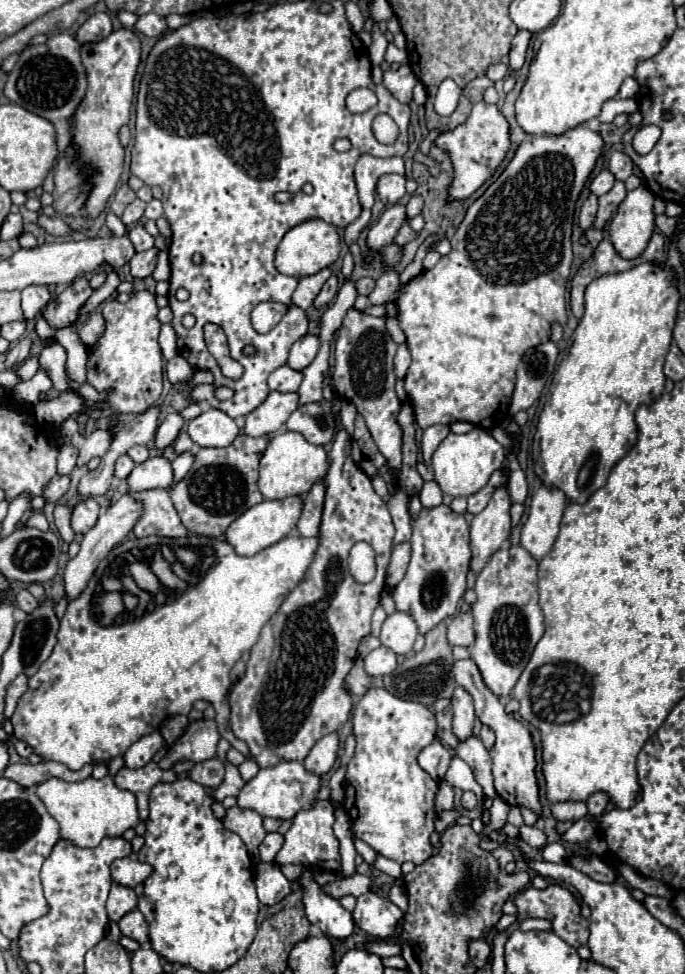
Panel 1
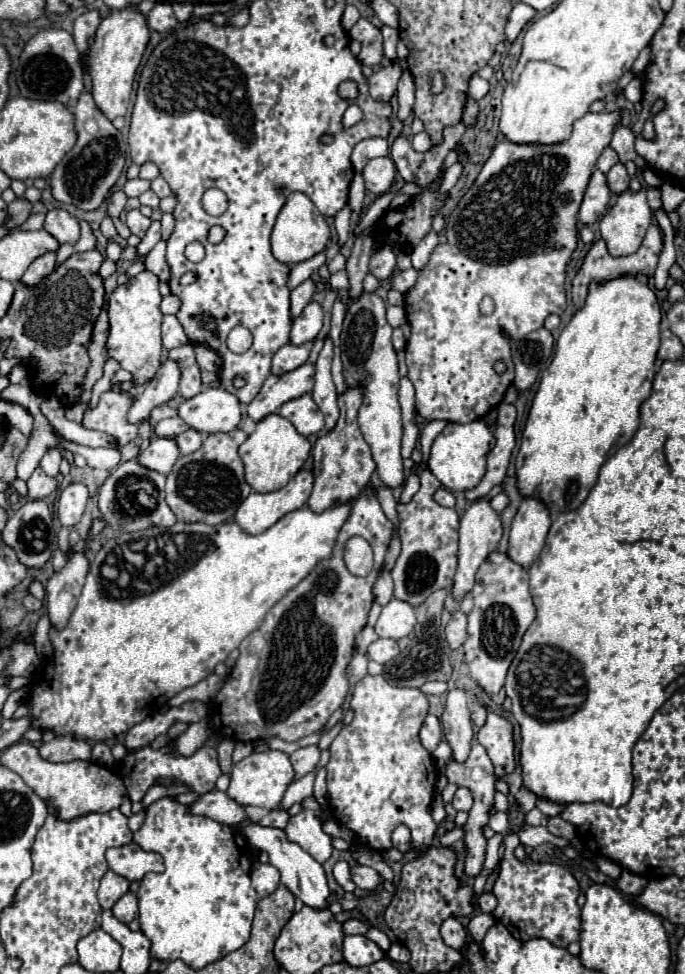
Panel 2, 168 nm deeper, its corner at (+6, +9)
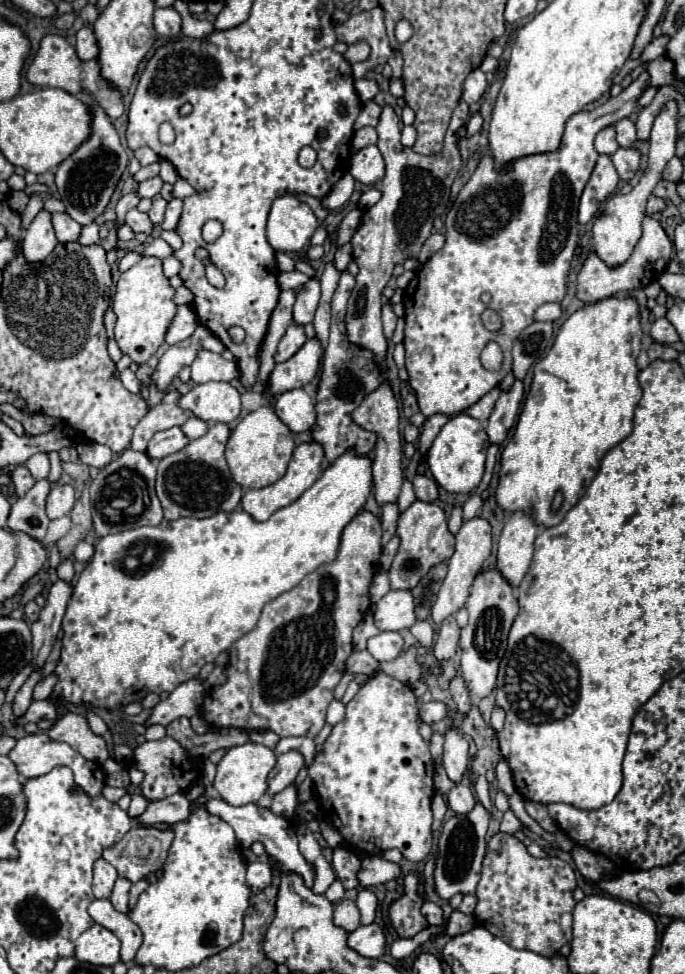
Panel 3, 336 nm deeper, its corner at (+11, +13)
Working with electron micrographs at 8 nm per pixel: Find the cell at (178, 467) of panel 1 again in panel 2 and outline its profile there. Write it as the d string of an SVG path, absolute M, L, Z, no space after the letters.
M187 429L185 433L177 435L175 441L177 441L179 449L181 449L181 455L187 455L187 453L191 453L191 451L197 451L197 449L203 445L203 437L201 437L201 433L195 431L195 429Z

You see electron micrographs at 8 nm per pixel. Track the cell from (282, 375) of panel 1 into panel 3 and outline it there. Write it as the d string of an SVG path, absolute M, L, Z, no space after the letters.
M292 323L292 325L288 327L288 331L284 333L284 337L280 339L280 343L278 343L274 361L276 361L276 363L284 363L284 361L288 361L288 359L290 359L290 357L292 357L304 343L306 343L304 327L298 327L296 323Z

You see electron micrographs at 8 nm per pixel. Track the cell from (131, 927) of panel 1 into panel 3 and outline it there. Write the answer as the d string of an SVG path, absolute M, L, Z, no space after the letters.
M118 879L116 885L114 885L114 891L110 895L110 903L120 913L128 913L128 893L130 893L130 887L132 887L132 883L128 879Z

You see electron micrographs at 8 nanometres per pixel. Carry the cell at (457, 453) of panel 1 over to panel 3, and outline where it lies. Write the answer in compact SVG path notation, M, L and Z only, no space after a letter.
M462 413L452 417L438 433L438 437L434 439L430 451L428 451L428 469L432 471L436 483L450 491L450 493L470 493L472 489L478 487L482 475L484 475L484 461L486 461L486 453L482 453L482 449L488 445L486 439L486 431L484 425Z

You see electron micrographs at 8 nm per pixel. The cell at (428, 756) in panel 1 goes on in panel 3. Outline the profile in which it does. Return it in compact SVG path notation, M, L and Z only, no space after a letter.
M430 701L430 703L422 703L420 705L420 719L422 723L426 725L434 725L436 721L444 719L448 715L448 709L444 703L438 703L438 701Z

